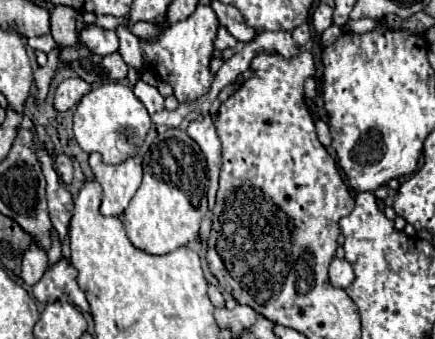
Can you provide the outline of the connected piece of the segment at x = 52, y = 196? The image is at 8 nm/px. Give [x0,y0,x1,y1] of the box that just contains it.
[39,151,73,243]

